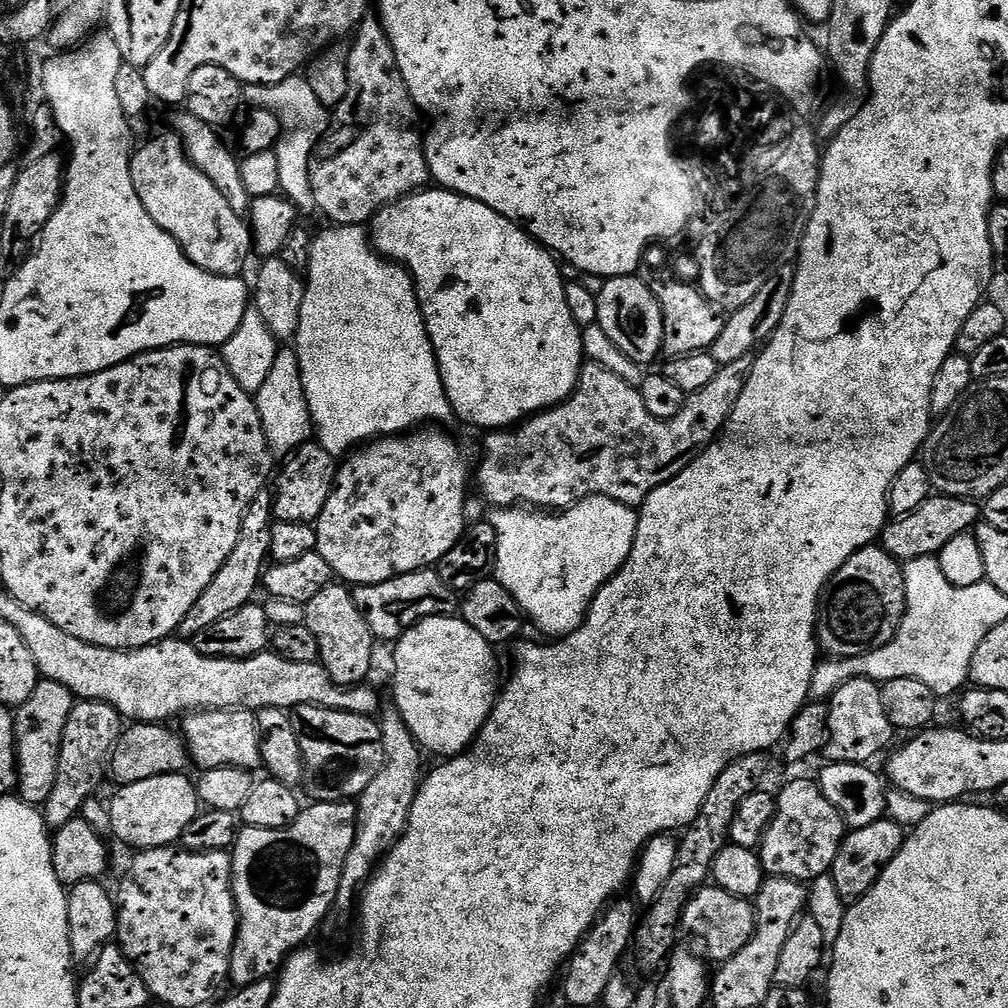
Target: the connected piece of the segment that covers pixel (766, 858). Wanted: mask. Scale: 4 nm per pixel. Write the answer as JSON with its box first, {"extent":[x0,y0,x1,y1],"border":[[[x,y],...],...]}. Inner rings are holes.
{"extent":[758,780,846,882],"border":[[[792,780],[776,796],[776,818],[769,826],[767,835],[758,849],[760,861],[768,876],[781,876],[801,882],[813,882],[819,876],[831,873],[838,858],[838,850],[846,835],[844,816],[833,806],[830,798],[820,789],[819,783],[812,780]]]}

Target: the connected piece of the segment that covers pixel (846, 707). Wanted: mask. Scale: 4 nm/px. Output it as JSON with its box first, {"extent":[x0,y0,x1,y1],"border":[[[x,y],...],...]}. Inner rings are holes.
{"extent":[826,680,894,764],"border":[[[873,680],[846,682],[828,704],[828,746],[826,756],[834,764],[868,764],[892,740],[894,729],[882,706],[881,685]]]}

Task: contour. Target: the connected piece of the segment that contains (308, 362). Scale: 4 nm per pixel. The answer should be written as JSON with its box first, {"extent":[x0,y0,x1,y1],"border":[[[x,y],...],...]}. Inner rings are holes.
{"extent":[294,226,453,457],"border":[[[328,226],[325,232],[317,231],[315,233],[312,248],[308,252],[306,287],[302,298],[302,318],[298,322],[294,347],[302,370],[302,386],[306,390],[306,402],[310,406],[315,439],[331,456],[343,457],[365,442],[386,436],[407,434],[429,422],[444,422],[440,420],[453,415],[450,402],[446,398],[446,390],[442,386],[442,374],[440,373],[440,364],[436,361],[436,351],[424,325],[420,299],[416,297],[416,284],[412,281],[412,276],[407,268],[381,256],[376,251],[370,243],[369,233],[363,227]]]}

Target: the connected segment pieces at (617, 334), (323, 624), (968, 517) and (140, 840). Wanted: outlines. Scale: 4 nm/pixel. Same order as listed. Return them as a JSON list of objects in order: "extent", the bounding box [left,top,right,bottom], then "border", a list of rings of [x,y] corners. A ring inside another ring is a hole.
[{"extent":[596,275,664,366],"border":[[[639,275],[613,276],[606,279],[605,289],[596,296],[598,318],[596,323],[606,330],[606,338],[626,354],[635,364],[649,366],[661,359],[664,346],[664,315],[651,283],[639,280]]]},{"extent":[303,582,374,686],"border":[[[333,582],[330,586],[326,586],[326,590],[321,590],[317,596],[310,598],[310,602],[304,605],[303,623],[310,630],[310,634],[314,634],[314,638],[318,638],[318,650],[320,651],[318,662],[324,667],[326,674],[330,674],[330,678],[334,678],[336,684],[345,686],[363,684],[369,679],[367,676],[368,671],[372,668],[374,637],[370,626],[366,626],[366,618],[362,618],[351,591],[343,583]]]},{"extent":[878,494,982,562],"border":[[[932,494],[926,502],[922,502],[922,506],[918,506],[918,510],[914,510],[914,514],[906,514],[885,524],[878,540],[893,558],[907,562],[936,556],[944,549],[946,542],[971,533],[981,520],[982,508],[977,501],[963,500],[960,496]]]},{"extent":[107,772,202,850],"border":[[[171,772],[158,778],[146,778],[146,782],[134,782],[117,787],[116,797],[107,805],[112,823],[111,835],[117,836],[122,843],[129,844],[132,850],[175,845],[183,837],[186,826],[190,826],[190,822],[194,822],[194,818],[202,811],[197,785],[193,781],[191,784],[186,777],[187,775]]]}]

